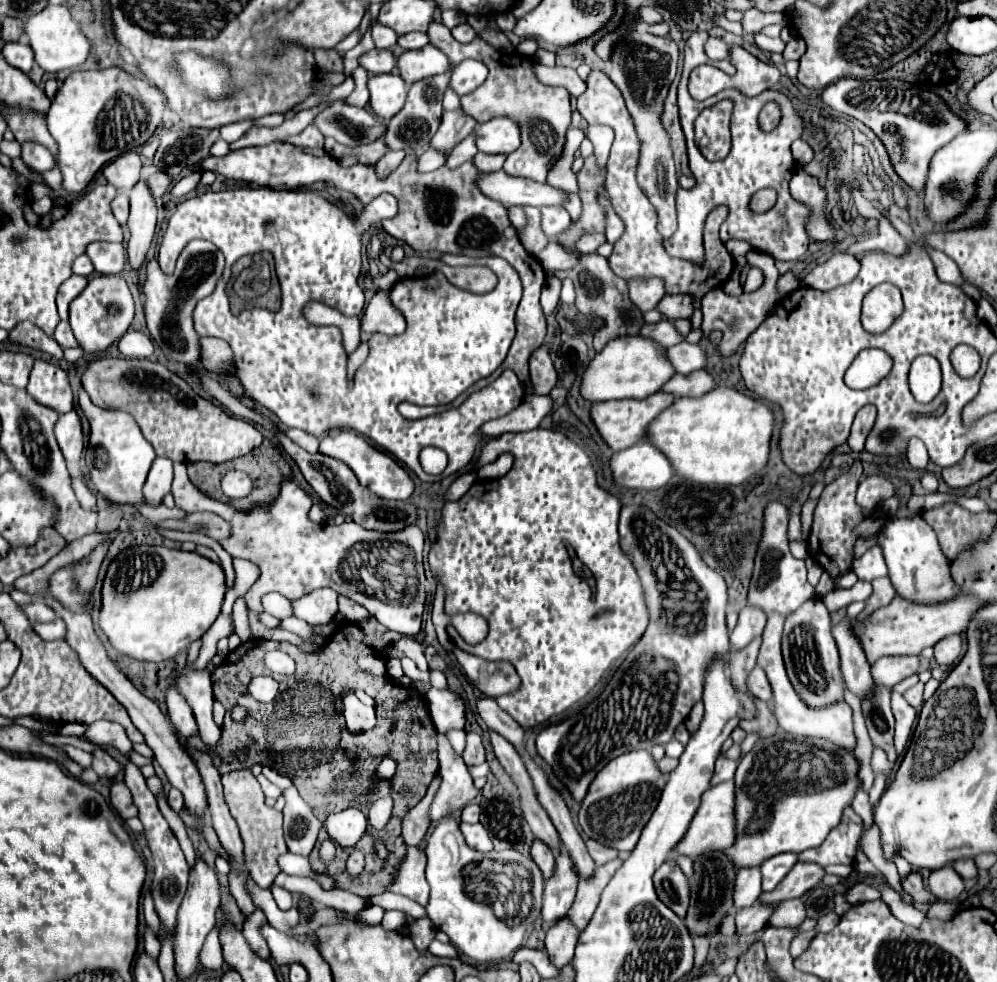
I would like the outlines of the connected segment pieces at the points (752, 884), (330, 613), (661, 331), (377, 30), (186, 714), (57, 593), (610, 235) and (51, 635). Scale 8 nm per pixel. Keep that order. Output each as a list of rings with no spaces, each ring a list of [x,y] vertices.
[[[746,867],[736,873],[736,889],[734,889],[734,903],[736,909],[752,905],[762,895],[762,877],[760,867]]]
[[[324,587],[292,602],[293,615],[308,622],[311,626],[326,625],[338,611],[338,593]]]
[[[662,319],[662,321],[654,323],[654,325],[646,325],[646,327],[642,329],[642,335],[644,335],[644,337],[650,337],[650,339],[654,339],[654,341],[658,341],[658,343],[662,343],[664,347],[672,347],[672,345],[676,345],[676,343],[686,341],[686,337],[680,335],[680,333],[676,331],[676,327],[672,325],[672,321],[668,321],[668,319]]]
[[[374,21],[372,25],[372,39],[376,49],[392,49],[398,43],[398,33],[392,31],[390,27],[382,25],[380,21]]]
[[[176,679],[166,691],[166,707],[168,707],[168,717],[174,725],[174,729],[178,731],[178,735],[190,737],[190,735],[198,733],[192,709],[188,707],[188,701],[184,699],[184,695],[180,695],[180,691],[176,687]]]
[[[62,567],[62,569],[58,569],[52,577],[50,577],[52,581],[52,595],[56,597],[56,599],[60,599],[68,609],[72,609],[72,611],[80,611],[82,607],[82,603],[86,601],[86,597],[84,595],[78,595],[78,593],[74,593],[72,591],[72,573],[70,573],[70,569],[68,567]]]
[[[608,211],[608,219],[606,219],[606,239],[608,243],[616,243],[624,233],[624,223],[618,219],[618,215],[612,211]]]
[[[54,619],[52,623],[34,623],[32,629],[44,639],[44,641],[54,641],[54,639],[64,639],[66,625],[62,619]]]

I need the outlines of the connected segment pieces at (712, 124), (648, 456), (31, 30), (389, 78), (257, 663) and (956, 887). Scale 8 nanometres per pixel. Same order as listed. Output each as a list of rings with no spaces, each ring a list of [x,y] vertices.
[[[722,99],[716,105],[702,111],[696,119],[696,145],[706,159],[724,159],[730,151],[730,120],[734,103]]]
[[[650,441],[636,443],[612,455],[610,469],[618,485],[652,491],[672,479],[674,467],[668,457]]]
[[[48,5],[44,11],[28,19],[24,33],[28,37],[30,47],[34,49],[36,63],[48,73],[58,73],[64,69],[78,69],[90,57],[92,45],[86,39],[86,35],[80,31],[78,23],[74,23],[70,9],[66,5]]]
[[[396,73],[370,77],[368,89],[370,89],[370,107],[382,119],[392,119],[406,103],[408,85]]]
[[[250,639],[224,657],[222,665],[212,673],[214,697],[220,703],[238,703],[238,697],[252,697],[248,693],[248,683],[260,673],[266,675],[266,667],[262,665],[264,655],[258,657],[258,651],[250,651],[266,643],[264,639]]]
[[[944,867],[944,869],[936,869],[930,873],[928,889],[940,901],[954,901],[964,891],[964,881],[952,867]]]

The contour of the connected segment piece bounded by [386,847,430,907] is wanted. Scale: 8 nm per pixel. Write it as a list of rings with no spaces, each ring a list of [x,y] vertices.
[[[408,847],[408,855],[404,857],[404,863],[400,863],[400,871],[396,873],[396,879],[388,885],[386,891],[406,895],[414,901],[418,901],[422,907],[428,905],[430,887],[424,877],[426,859],[422,857],[420,847]]]

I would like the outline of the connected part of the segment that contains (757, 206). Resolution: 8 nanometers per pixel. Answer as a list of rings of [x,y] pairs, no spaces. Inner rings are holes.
[[[762,189],[752,197],[752,209],[754,211],[768,211],[776,203],[776,191],[774,189]]]

